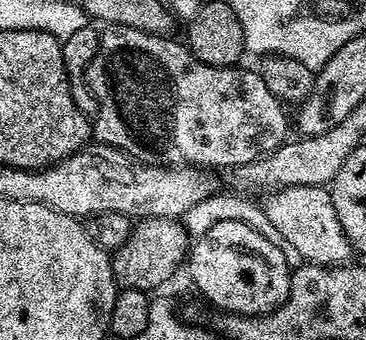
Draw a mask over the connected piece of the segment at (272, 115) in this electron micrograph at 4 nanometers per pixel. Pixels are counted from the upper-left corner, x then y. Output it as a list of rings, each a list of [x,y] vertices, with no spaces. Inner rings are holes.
[[[118,26],[108,27],[99,37],[97,54],[93,62],[89,62],[87,71],[87,84],[91,88],[91,93],[97,98],[99,109],[93,117],[93,136],[100,144],[108,144],[117,150],[126,152],[140,164],[157,164],[160,166],[194,166],[216,170],[215,168],[228,168],[234,170],[240,164],[248,164],[254,160],[259,160],[263,156],[275,152],[288,139],[287,124],[289,128],[289,116],[286,116],[284,105],[273,94],[269,94],[269,86],[265,86],[263,79],[259,77],[258,71],[251,72],[244,66],[232,66],[230,68],[218,68],[209,66],[201,62],[191,53],[186,43],[179,44],[167,36],[155,36],[152,32],[142,32],[136,28],[120,28]]]

